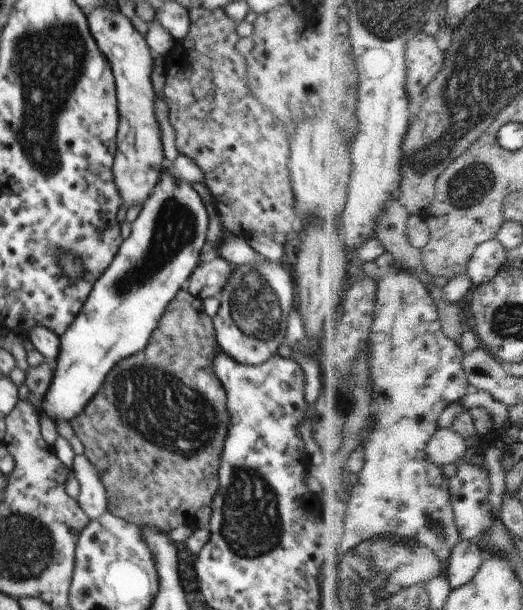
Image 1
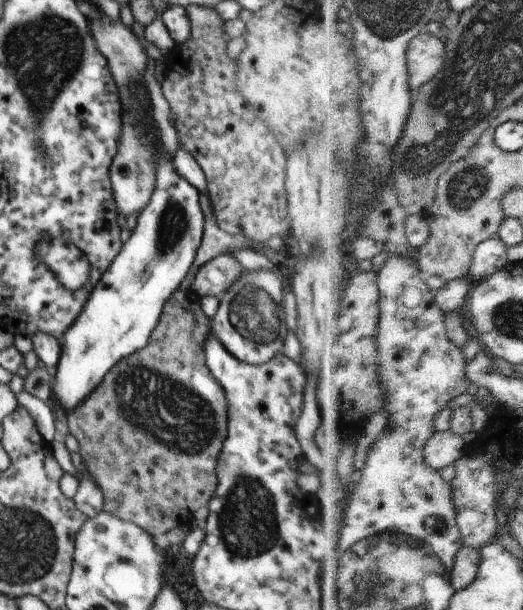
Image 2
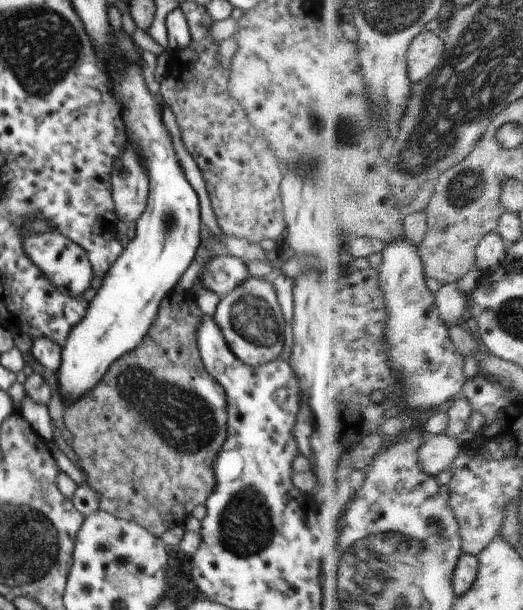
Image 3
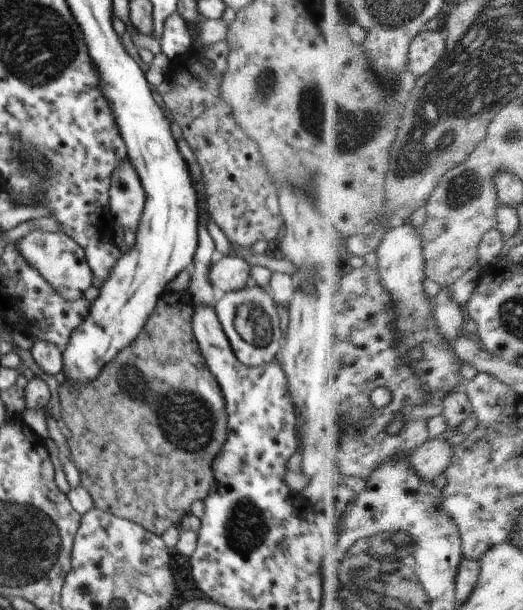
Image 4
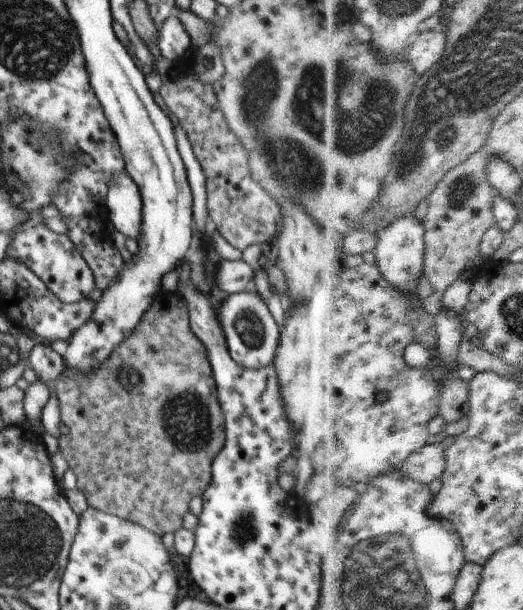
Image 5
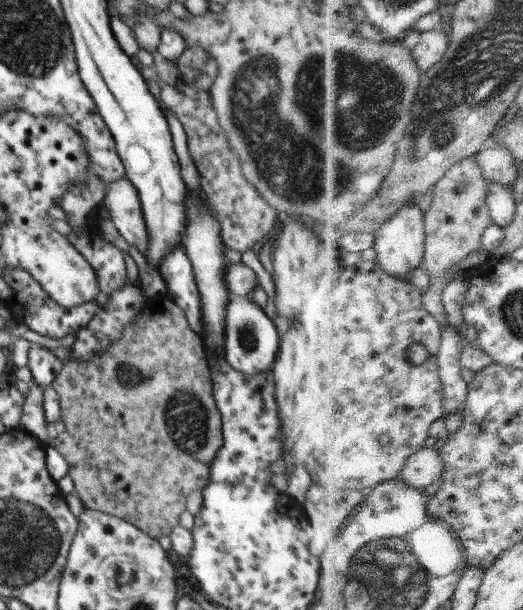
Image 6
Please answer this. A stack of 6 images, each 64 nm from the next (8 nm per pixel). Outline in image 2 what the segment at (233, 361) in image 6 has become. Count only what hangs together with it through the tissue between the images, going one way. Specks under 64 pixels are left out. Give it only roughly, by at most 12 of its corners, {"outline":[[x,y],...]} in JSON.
{"outline":[[244,270],[211,330],[240,362],[263,365],[289,332],[285,276]]}

